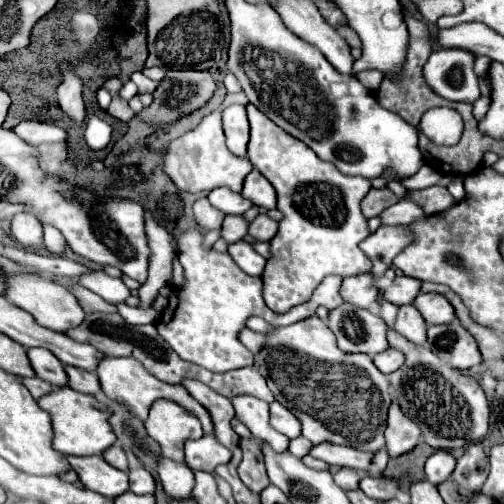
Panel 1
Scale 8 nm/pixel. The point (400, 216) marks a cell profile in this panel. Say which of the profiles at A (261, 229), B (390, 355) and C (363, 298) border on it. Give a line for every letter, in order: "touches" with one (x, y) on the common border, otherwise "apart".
A: apart
B: apart
C: apart

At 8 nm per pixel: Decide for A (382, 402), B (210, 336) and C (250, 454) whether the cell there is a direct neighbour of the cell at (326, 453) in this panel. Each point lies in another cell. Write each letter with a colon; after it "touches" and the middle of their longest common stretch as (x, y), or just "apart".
A: touches (343, 445)
B: apart
C: apart

